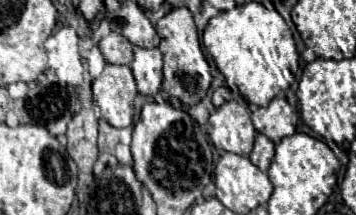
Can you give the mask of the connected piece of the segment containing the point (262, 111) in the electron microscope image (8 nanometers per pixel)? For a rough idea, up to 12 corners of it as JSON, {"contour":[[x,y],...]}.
{"contour":[[276,96],[252,112],[260,134],[278,144],[296,132],[298,112]]}

